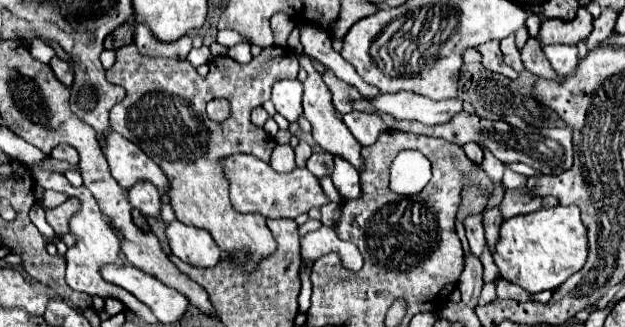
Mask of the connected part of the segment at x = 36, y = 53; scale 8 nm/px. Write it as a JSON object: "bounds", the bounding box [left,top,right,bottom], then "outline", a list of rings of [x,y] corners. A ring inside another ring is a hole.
{"bounds":[28,39,56,63],"outline":[[[40,39],[30,41],[30,43],[28,43],[28,49],[30,49],[32,57],[36,57],[36,59],[38,59],[38,61],[42,61],[42,63],[48,63],[48,61],[50,61],[50,57],[52,57],[52,55],[56,55],[56,51],[54,51],[48,43],[44,43],[44,41],[40,41]]]}

